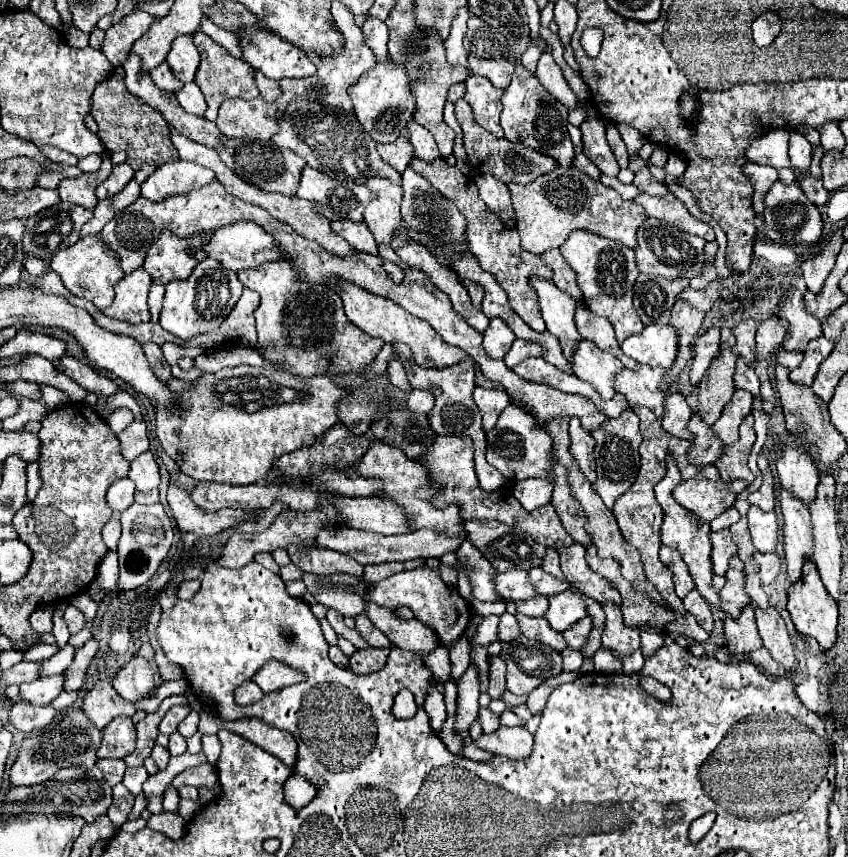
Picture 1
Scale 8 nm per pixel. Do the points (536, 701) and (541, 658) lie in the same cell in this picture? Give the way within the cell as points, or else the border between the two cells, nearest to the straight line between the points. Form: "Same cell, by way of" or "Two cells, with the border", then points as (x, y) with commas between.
Two cells, with the border (527, 695), (535, 690), (535, 688), (538, 688), (545, 680), (558, 676), (564, 671)

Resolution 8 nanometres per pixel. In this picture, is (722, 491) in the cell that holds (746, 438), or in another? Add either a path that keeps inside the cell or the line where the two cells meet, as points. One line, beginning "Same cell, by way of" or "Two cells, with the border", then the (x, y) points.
Two cells, with the border (714, 465), (717, 467), (717, 470), (719, 471), (721, 478), (725, 482), (743, 479), (746, 480), (748, 483)

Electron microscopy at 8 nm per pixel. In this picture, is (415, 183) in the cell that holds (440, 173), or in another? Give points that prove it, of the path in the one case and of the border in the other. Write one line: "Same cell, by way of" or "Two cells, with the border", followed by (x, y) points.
Two cells, with the border (412, 163), (413, 170), (424, 176), (432, 184), (432, 187), (435, 187), (443, 196), (452, 200), (452, 203), (455, 203), (458, 209)

